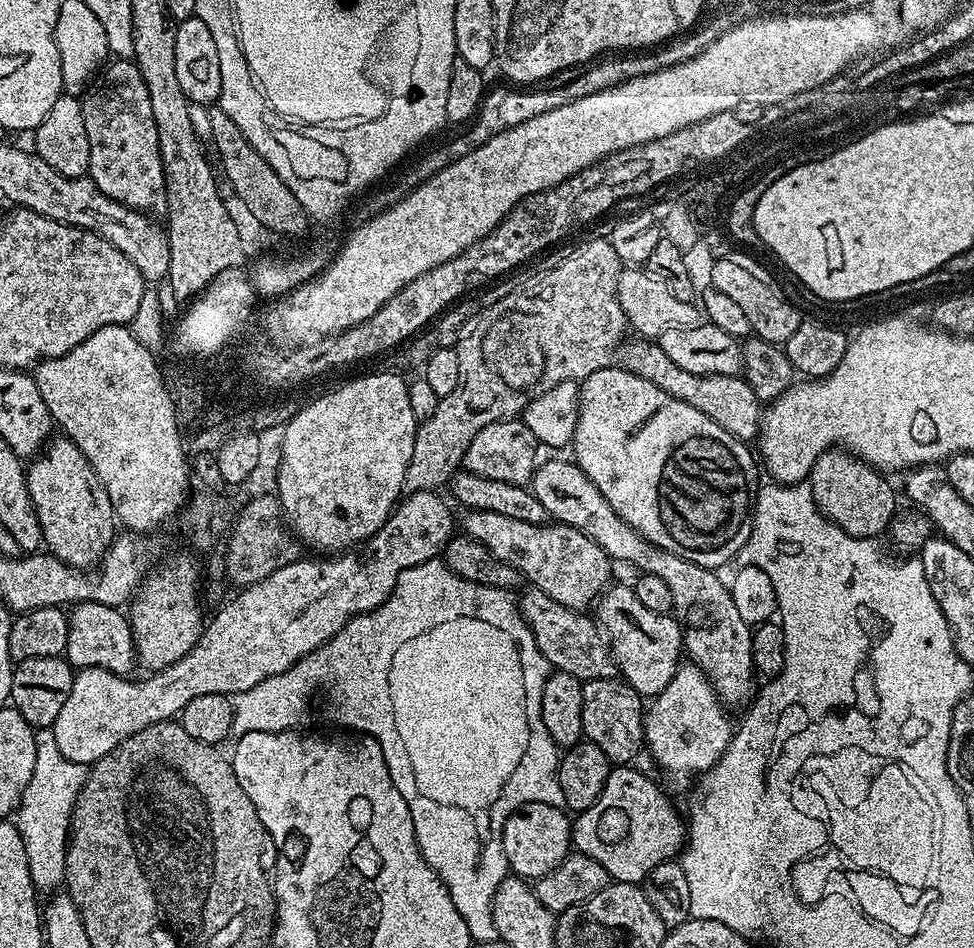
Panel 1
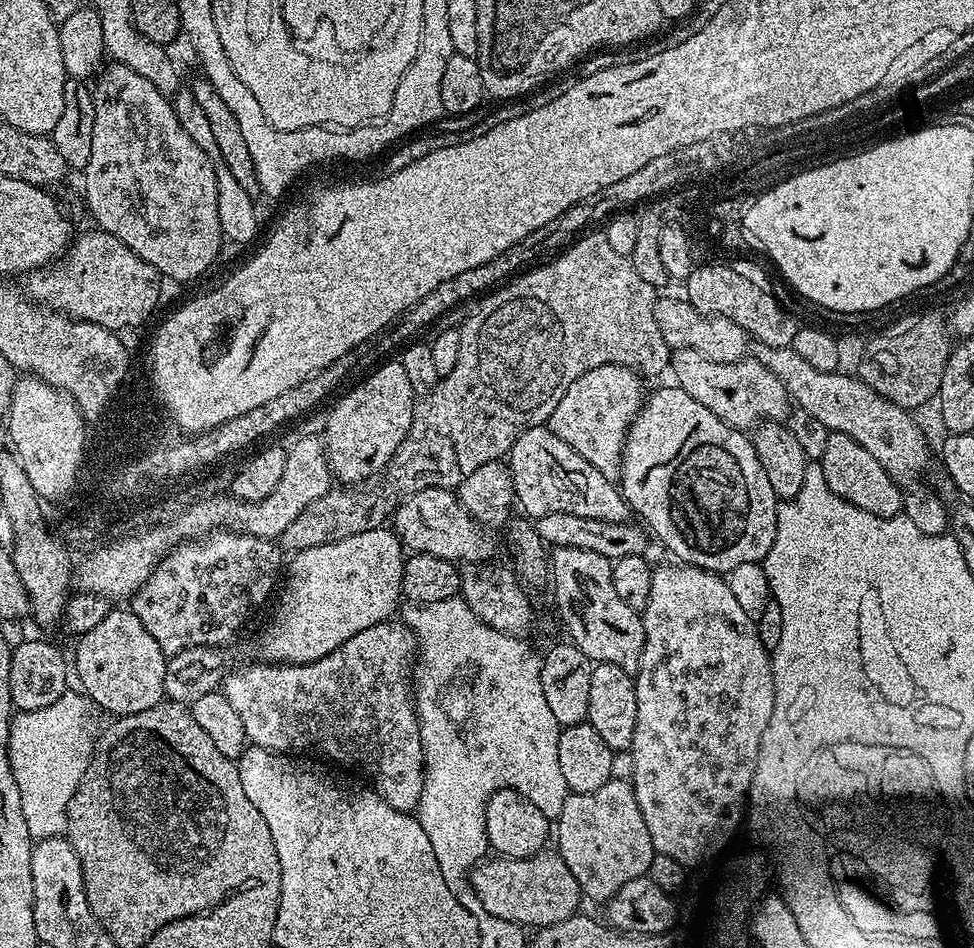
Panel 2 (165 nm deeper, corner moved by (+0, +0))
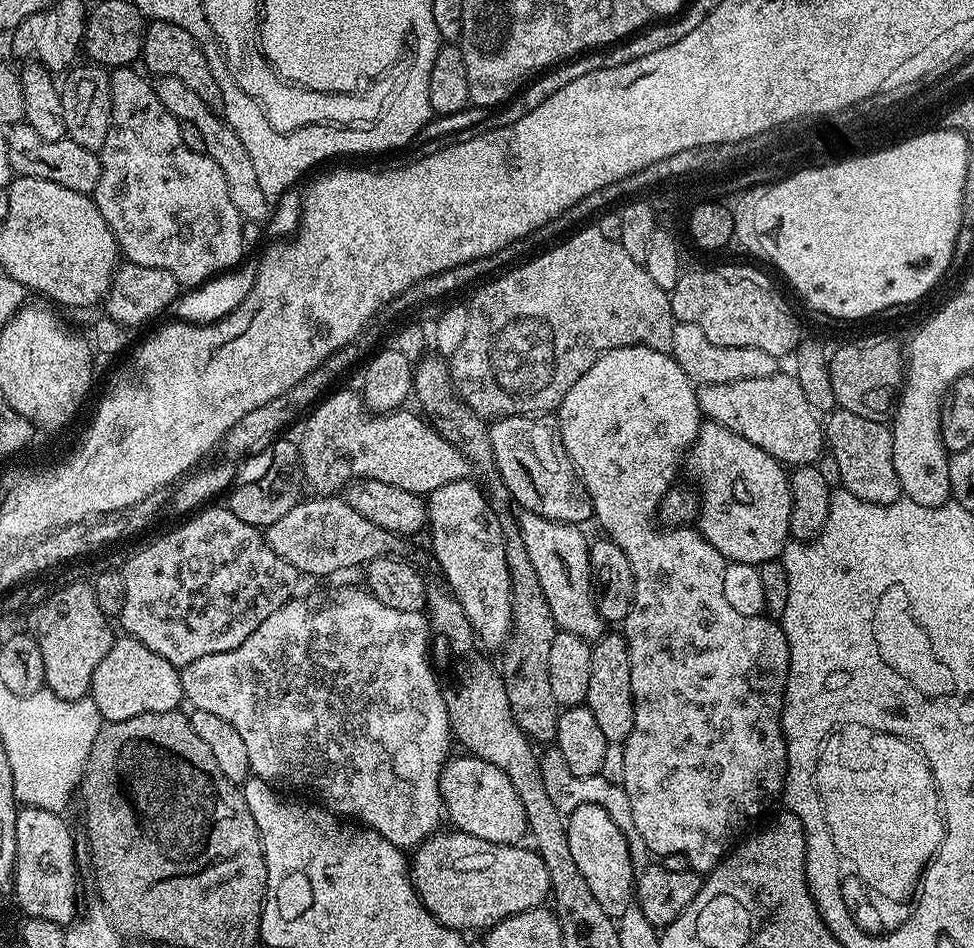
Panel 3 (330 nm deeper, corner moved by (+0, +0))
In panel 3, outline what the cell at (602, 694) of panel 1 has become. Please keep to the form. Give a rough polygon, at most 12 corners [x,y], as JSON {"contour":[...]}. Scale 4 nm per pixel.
{"contour":[[628,642],[592,644],[586,707],[609,744],[634,730]]}

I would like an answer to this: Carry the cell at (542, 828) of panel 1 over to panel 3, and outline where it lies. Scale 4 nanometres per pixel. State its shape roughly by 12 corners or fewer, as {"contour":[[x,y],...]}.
{"contour":[[453,755],[440,771],[451,827],[519,845],[525,807],[498,766]]}

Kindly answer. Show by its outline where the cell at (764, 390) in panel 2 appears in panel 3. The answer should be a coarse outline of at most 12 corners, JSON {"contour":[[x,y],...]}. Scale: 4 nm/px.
{"contour":[[795,375],[706,384],[711,423],[785,466],[826,452]]}

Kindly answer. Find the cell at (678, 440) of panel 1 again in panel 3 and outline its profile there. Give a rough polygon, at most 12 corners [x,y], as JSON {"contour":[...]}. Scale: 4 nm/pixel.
{"contour":[[704,422],[686,453],[698,531],[725,561],[780,560],[792,481]]}

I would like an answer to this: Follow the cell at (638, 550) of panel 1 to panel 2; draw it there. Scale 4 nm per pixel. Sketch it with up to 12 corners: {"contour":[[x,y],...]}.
{"contour":[[546,426],[506,457],[523,515],[628,520],[613,481]]}

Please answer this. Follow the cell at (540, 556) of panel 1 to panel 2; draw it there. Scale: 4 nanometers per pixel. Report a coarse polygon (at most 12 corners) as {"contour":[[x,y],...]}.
{"contour":[[450,488],[410,494],[390,527],[409,553],[488,562],[493,533]]}

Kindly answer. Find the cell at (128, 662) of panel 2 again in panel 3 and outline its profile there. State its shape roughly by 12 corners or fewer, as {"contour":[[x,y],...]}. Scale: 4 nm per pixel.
{"contour":[[113,639],[90,699],[108,722],[177,711],[180,669]]}

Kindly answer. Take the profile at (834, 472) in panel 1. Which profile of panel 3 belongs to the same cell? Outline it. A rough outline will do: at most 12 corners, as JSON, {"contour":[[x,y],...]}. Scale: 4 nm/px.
{"contour":[[837,407],[822,427],[843,491],[901,499],[887,423]]}

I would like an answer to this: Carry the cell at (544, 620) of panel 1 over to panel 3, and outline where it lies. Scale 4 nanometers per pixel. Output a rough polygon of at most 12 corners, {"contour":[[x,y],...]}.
{"contour":[[339,495],[301,499],[264,540],[305,577],[332,576],[407,539]]}

